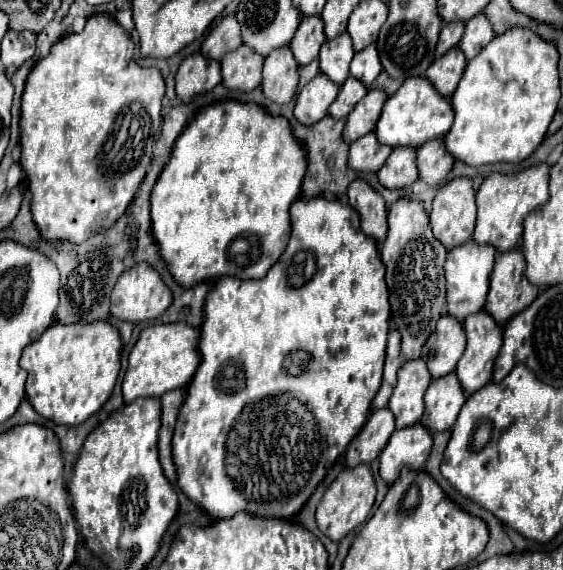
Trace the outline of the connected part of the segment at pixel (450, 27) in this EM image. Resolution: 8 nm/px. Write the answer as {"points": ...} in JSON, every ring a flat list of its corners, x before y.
{"points":[[456,21,456,23,444,23,442,31,440,31,440,39,436,45,436,59,442,57,446,51,454,49,458,45,458,41,462,39,462,31,464,31,464,23]]}

